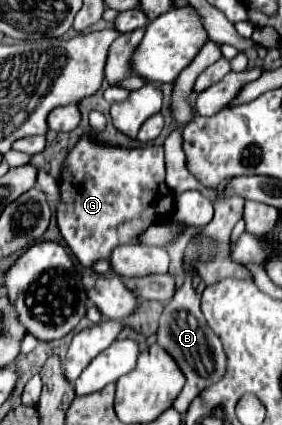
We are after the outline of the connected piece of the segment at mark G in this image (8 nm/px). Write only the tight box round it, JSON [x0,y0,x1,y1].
[56,135,174,267]

